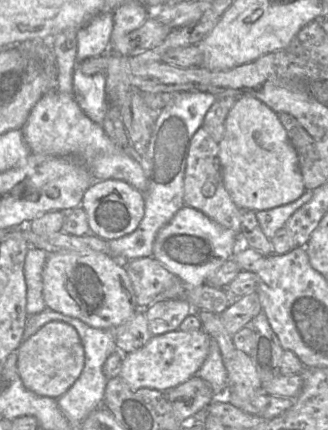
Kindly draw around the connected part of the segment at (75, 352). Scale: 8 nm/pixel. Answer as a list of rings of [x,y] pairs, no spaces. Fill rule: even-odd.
[[[62,321],[48,322],[18,348],[18,374],[24,386],[40,396],[62,396],[79,378],[84,364],[84,348],[77,330]]]

